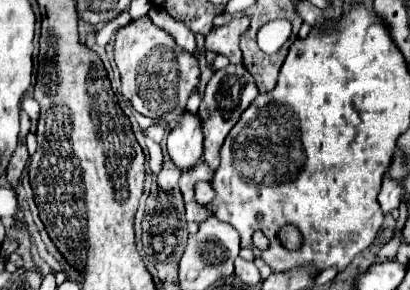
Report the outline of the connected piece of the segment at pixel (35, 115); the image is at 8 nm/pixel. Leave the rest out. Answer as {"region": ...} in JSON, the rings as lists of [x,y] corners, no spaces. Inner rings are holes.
{"region":[[[26,97],[26,99],[22,101],[22,105],[20,105],[20,107],[22,107],[22,111],[24,111],[24,113],[28,113],[28,117],[30,117],[32,121],[37,121],[39,119],[40,107],[39,104],[36,103],[36,99],[34,99],[34,97]]]}

